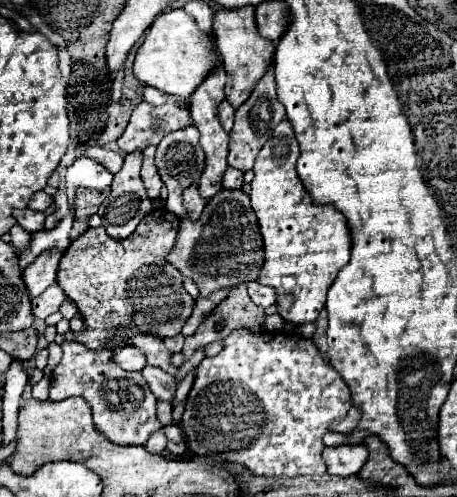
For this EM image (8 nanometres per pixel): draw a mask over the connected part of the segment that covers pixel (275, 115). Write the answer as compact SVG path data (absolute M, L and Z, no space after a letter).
M270 65L264 73L264 77L254 85L254 91L236 109L234 117L234 127L230 131L230 153L228 153L228 165L248 171L254 165L254 159L260 151L260 147L266 143L270 133L274 131L274 125L278 125L284 119L284 105L278 101L276 95L276 81L274 81L274 65Z

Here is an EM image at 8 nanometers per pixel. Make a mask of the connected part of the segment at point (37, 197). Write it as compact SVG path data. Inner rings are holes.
M38 191L38 193L34 193L34 195L32 195L32 199L30 199L28 207L30 207L30 209L34 209L34 211L44 211L50 203L52 203L52 197L50 197L50 195L46 195L44 191Z

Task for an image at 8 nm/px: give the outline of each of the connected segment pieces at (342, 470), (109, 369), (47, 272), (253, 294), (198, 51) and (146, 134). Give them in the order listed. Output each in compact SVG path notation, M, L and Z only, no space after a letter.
M340 445L340 447L326 447L322 453L328 473L338 477L356 475L368 459L366 445Z
M64 341L62 349L64 357L50 377L50 399L60 401L60 397L72 395L84 397L92 407L94 427L104 437L110 437L116 445L146 445L150 435L162 425L156 419L156 397L150 393L146 381L142 381L142 375L110 365L112 349L88 349L76 341Z
M42 253L26 273L22 273L26 291L30 299L36 299L42 295L50 285L56 283L56 269L60 263L60 253Z
M258 281L248 283L248 295L260 307L270 307L270 305L276 303L276 289L274 287L264 287Z
M172 9L160 13L156 21L146 29L146 37L136 51L132 71L142 83L152 85L162 93L188 99L188 95L198 87L198 81L202 81L208 69L214 69L218 61L220 57L216 53L214 41L194 25L190 15L186 15L182 9Z
M168 95L168 101L160 107L140 101L132 111L126 131L118 139L118 147L124 153L142 151L150 145L158 145L164 133L190 125L192 123L190 111L178 105L178 101L180 99L172 95Z

